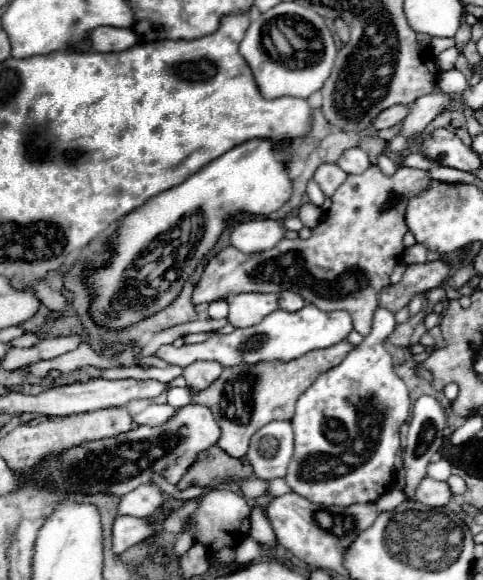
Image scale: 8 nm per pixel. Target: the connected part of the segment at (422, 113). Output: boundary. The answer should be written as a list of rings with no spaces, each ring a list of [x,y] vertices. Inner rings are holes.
[[[434,90],[430,94],[424,94],[420,98],[416,98],[412,104],[410,104],[410,112],[408,116],[404,118],[404,126],[402,126],[402,132],[390,142],[390,148],[394,152],[402,152],[408,148],[408,140],[416,134],[420,134],[426,124],[430,124],[446,106],[450,104],[450,96],[440,92],[440,90]]]

